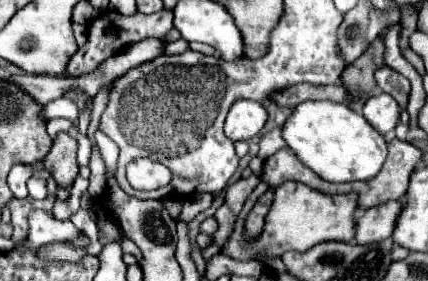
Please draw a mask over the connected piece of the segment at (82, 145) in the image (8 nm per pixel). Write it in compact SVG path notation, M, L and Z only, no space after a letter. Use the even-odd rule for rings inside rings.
M73 128L71 135L78 142L77 161L80 165L88 166L91 154L91 142L88 137L82 135L79 128Z

